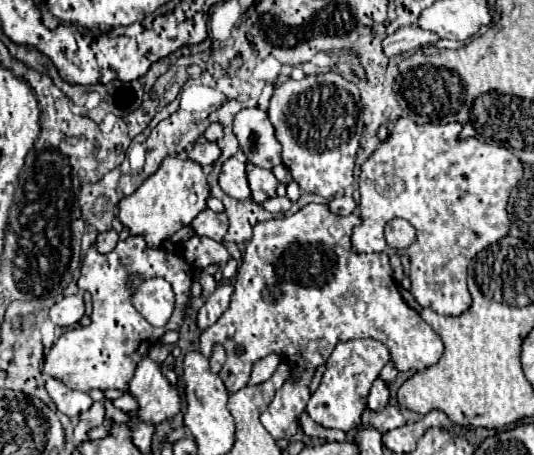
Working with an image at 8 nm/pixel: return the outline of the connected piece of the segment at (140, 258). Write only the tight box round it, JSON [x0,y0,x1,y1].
[43,235,193,391]

